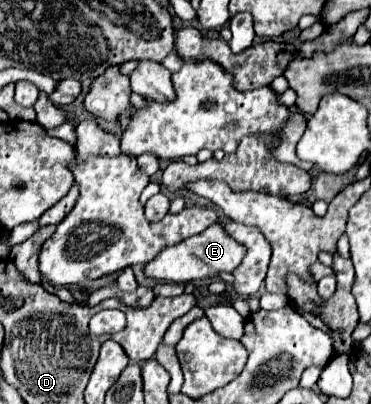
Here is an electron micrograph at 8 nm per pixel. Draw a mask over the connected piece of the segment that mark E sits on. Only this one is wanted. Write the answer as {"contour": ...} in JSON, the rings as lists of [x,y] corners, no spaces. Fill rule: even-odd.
{"contour":[[[212,224],[206,228],[202,234],[196,234],[192,238],[186,238],[184,242],[162,250],[152,262],[146,264],[146,276],[154,280],[164,280],[164,282],[180,282],[188,284],[192,280],[202,280],[202,278],[212,278],[220,272],[234,272],[242,258],[246,256],[246,248],[236,242],[222,224]]]}

